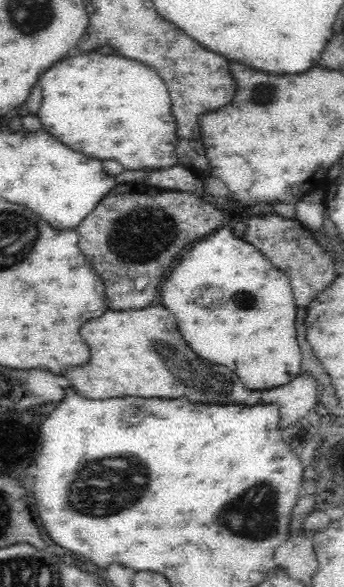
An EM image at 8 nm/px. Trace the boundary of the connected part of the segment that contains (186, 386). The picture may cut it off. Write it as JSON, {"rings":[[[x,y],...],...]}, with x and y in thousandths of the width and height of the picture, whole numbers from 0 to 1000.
{"rings":[[[427,521],[410,528],[305,532],[294,542],[253,549],[235,559],[241,579],[265,593],[265,617],[247,627],[195,630],[218,668],[259,681],[305,681],[346,675],[410,675],[410,678],[520,678],[549,675],[561,685],[608,688],[805,688],[814,698],[814,727],[855,724],[872,712],[927,695],[922,651],[904,637],[869,637],[863,647],[817,661],[788,664],[724,664],[660,627],[666,620],[619,620],[538,586],[515,566],[509,538],[480,521]]]}

